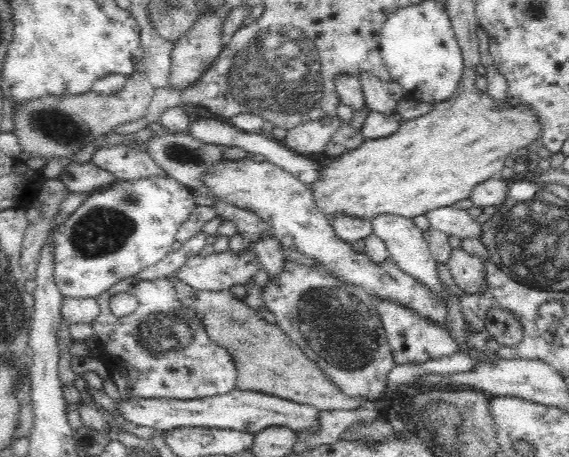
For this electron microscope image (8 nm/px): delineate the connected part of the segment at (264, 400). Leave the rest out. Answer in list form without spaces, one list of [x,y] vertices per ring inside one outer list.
[[[232,389],[225,395],[203,399],[125,399],[117,402],[117,412],[127,422],[167,432],[181,427],[205,427],[247,431],[253,435],[269,427],[287,427],[297,431],[317,431],[319,410],[263,392]]]

